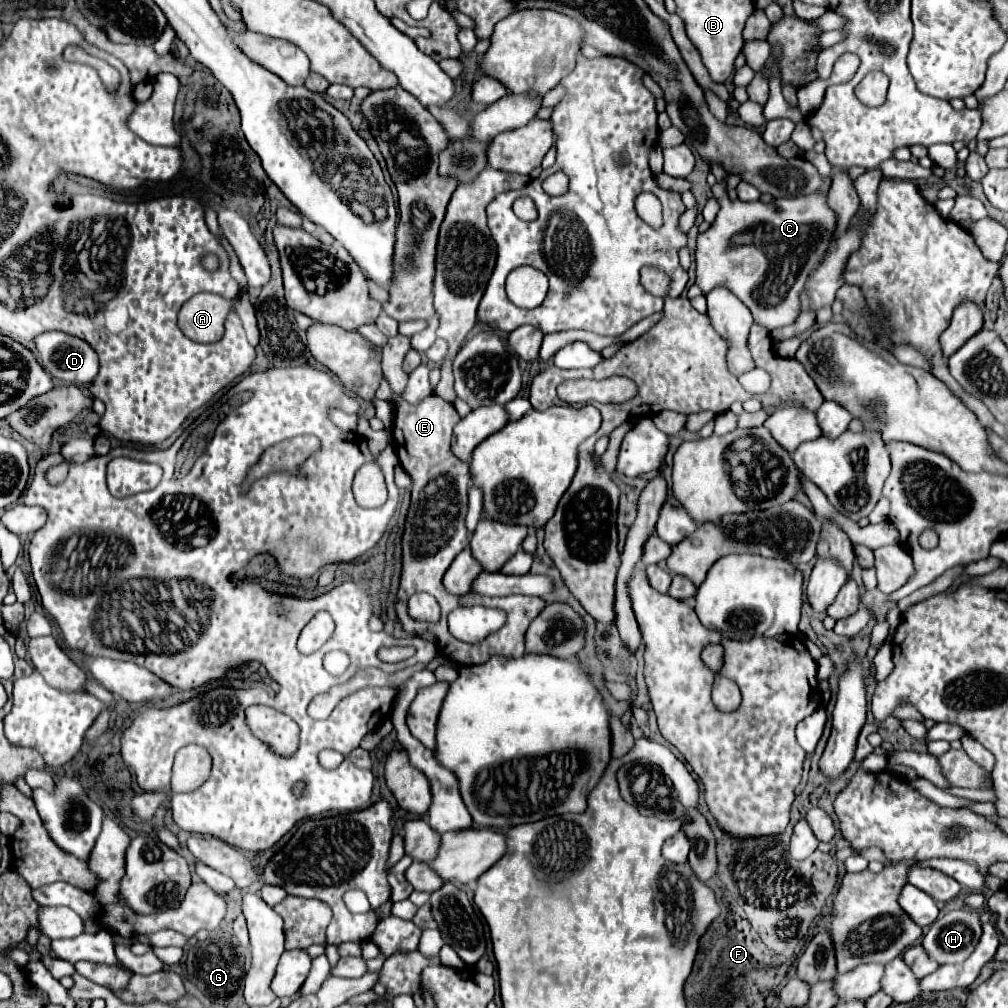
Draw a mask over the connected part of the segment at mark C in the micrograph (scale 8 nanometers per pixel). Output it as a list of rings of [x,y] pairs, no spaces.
[[[725,182],[715,184],[711,190],[719,198],[721,210],[709,230],[697,236],[695,284],[703,294],[719,286],[729,288],[751,310],[755,322],[767,330],[793,324],[801,312],[799,294],[835,234],[837,220],[825,202],[827,196],[809,194],[763,204],[759,200],[731,202],[725,192]]]

